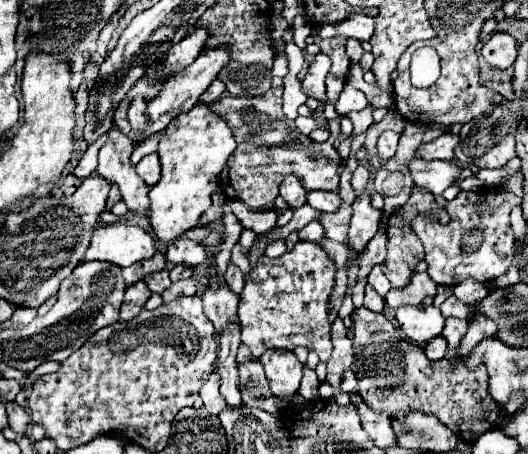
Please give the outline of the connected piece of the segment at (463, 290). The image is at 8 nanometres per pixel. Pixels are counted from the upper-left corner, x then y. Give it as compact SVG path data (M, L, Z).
M468 277L466 281L462 281L460 285L454 287L454 293L464 303L478 303L488 295L490 289L492 289L490 285L478 283L478 281L474 281L474 277Z

